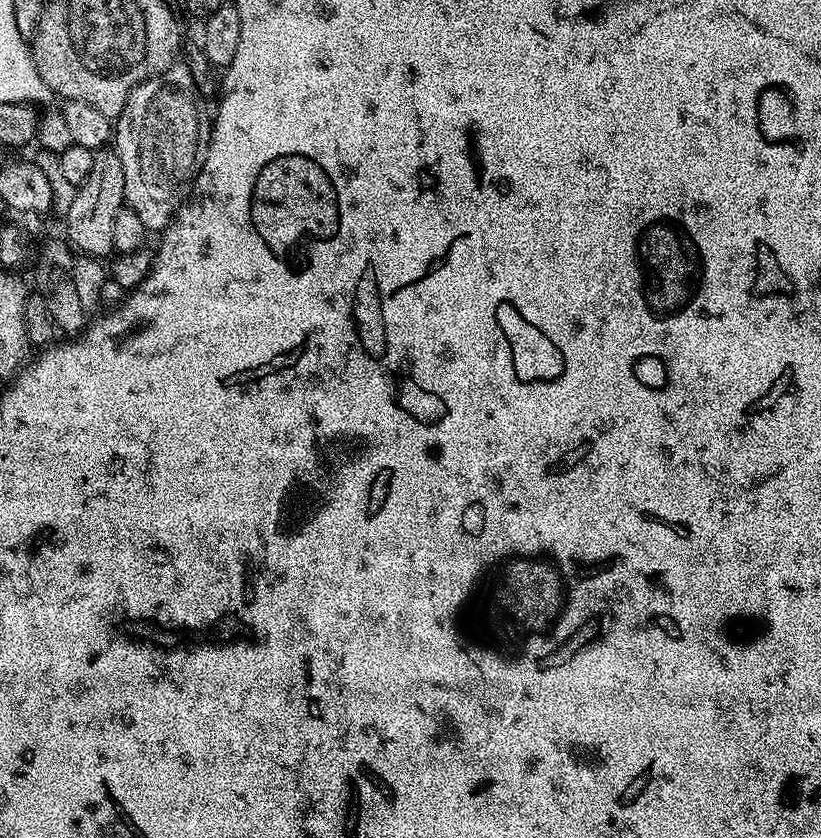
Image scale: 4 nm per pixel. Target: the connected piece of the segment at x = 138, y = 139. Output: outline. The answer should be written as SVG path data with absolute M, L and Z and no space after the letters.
M177 62L164 71L163 76L144 81L139 84L137 88L132 91L130 98L126 102L126 106L122 110L122 114L115 117L114 120L114 150L118 154L118 158L122 158L122 174L126 178L126 194L124 195L124 203L127 207L132 209L134 214L138 214L138 218L142 218L142 226L149 233L155 234L163 233L164 229L172 223L174 213L179 209L180 205L184 203L186 197L189 195L190 189L194 184L194 173L198 168L198 152L196 156L196 147L201 147L202 136L200 140L200 112L196 109L196 96L198 97L198 89L194 78L192 77L192 69L188 67L187 63Z

